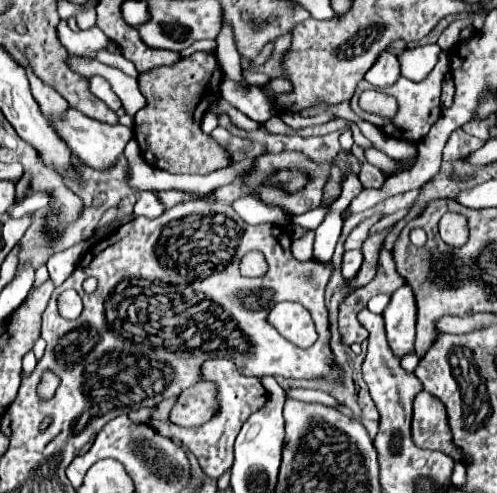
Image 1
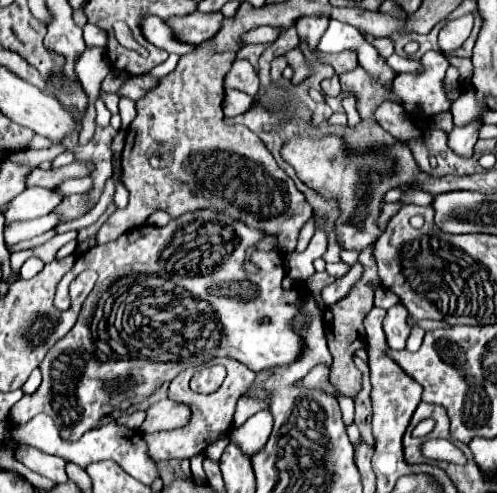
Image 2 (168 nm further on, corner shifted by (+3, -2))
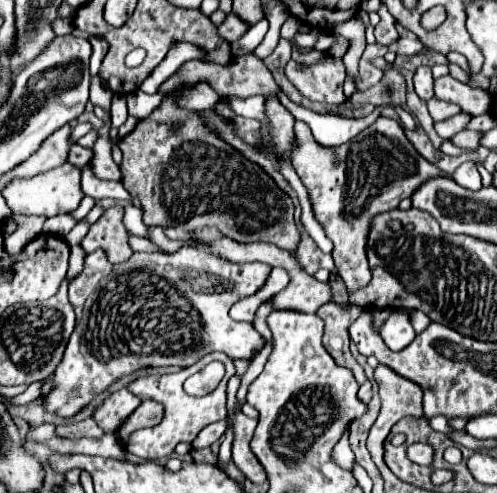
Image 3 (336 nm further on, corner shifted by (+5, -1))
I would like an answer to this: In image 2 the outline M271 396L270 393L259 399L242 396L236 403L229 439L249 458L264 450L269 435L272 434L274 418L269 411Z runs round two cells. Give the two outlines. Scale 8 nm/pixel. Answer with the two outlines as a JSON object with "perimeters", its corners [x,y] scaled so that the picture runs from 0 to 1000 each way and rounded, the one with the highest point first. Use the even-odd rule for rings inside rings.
{"perimeters":[[[[539,797],[527,807],[507,807],[487,803],[479,809],[479,817],[475,817],[475,834],[471,840],[471,858],[469,866],[483,866],[489,862],[499,848],[519,838],[519,834],[529,834],[533,830],[541,830],[541,822],[545,822],[545,799]]],[[[541,830],[519,834],[499,848],[489,862],[469,866],[463,872],[463,897],[485,909],[491,923],[507,929],[515,917],[531,913],[541,882],[547,880],[549,860],[551,848]]]]}

